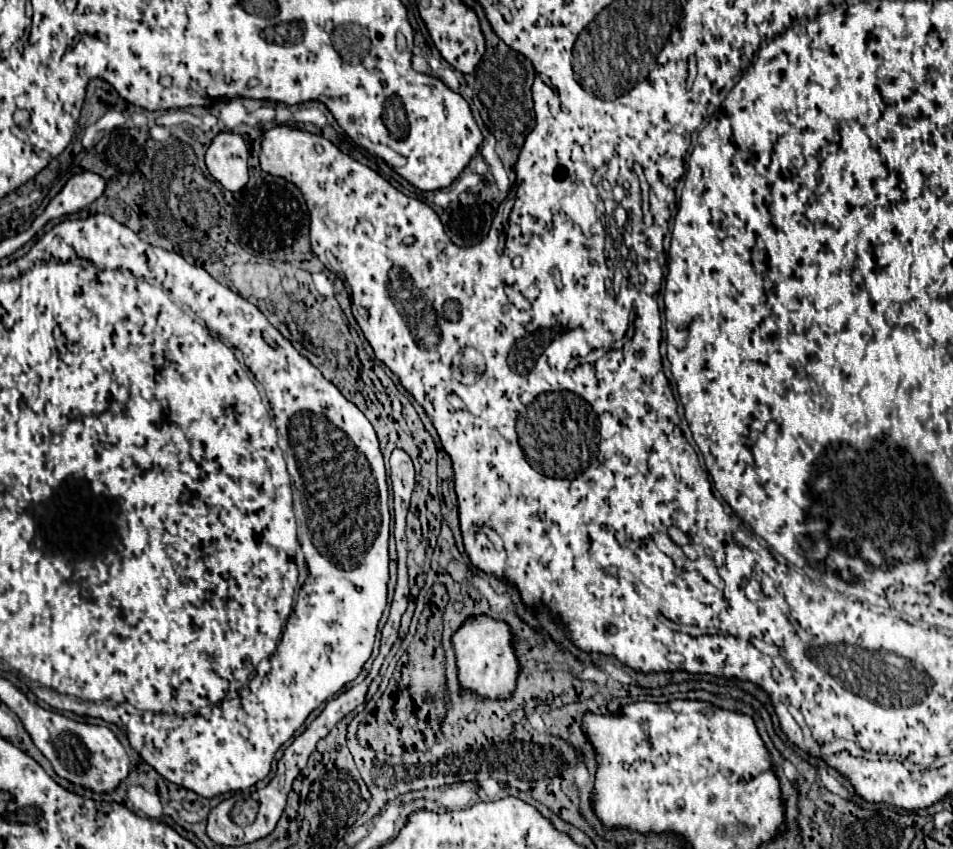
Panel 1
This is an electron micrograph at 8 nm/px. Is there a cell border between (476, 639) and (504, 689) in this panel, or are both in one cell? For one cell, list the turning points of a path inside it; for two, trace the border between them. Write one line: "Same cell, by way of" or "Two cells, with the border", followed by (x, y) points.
Same cell, by way of (493, 667), (496, 681)

